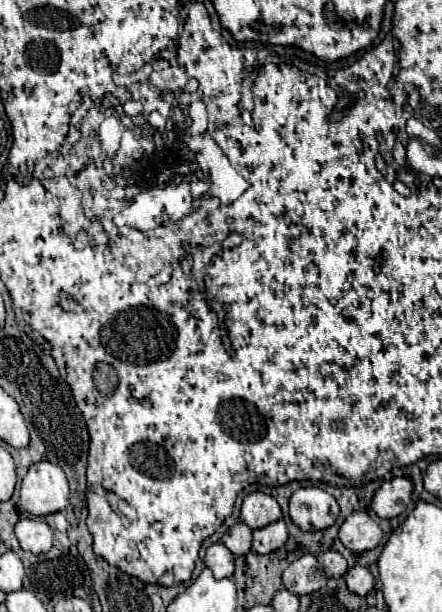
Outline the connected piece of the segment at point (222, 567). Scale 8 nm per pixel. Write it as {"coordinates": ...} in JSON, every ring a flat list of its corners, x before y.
{"coordinates":[[213,544,207,548,207,554,203,558,205,566,213,572,213,576,217,580,221,578,231,578,233,576,233,562,235,562,235,556,221,544]]}

